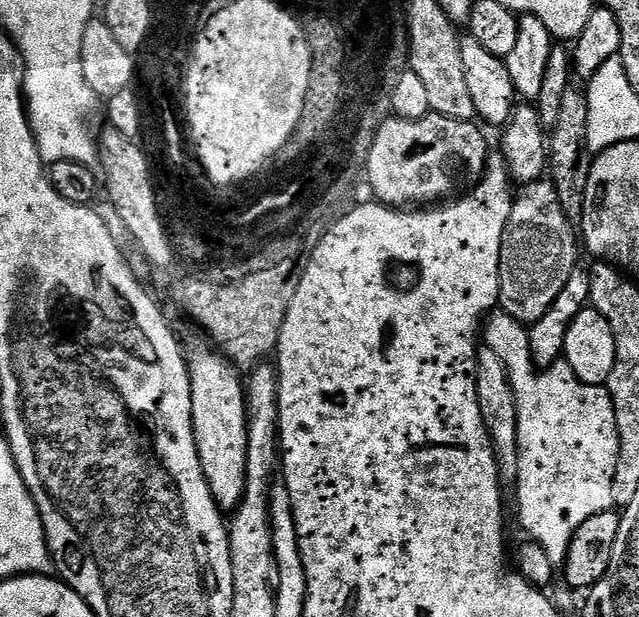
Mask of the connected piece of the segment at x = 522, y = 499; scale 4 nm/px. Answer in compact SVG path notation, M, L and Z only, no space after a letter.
M495 311L486 318L481 329L486 345L495 351L507 367L511 387L517 400L519 419L519 471L517 488L517 517L521 525L530 533L532 540L555 563L566 560L573 533L593 515L614 508L613 480L617 470L617 460L621 450L621 440L617 430L617 416L613 400L605 385L583 383L571 371L565 360L560 359L548 369L539 369L533 362L528 328L506 313Z

